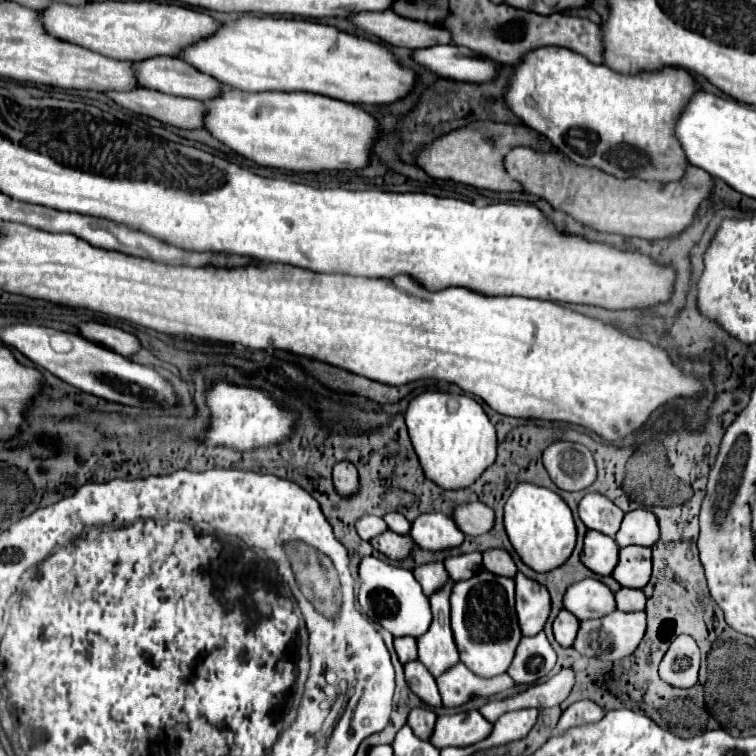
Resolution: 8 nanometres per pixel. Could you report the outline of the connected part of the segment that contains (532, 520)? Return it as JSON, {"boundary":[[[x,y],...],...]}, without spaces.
{"boundary":[[[519,484],[509,496],[505,504],[505,530],[519,558],[541,574],[563,566],[577,544],[577,530],[569,506],[553,490],[535,484]]]}

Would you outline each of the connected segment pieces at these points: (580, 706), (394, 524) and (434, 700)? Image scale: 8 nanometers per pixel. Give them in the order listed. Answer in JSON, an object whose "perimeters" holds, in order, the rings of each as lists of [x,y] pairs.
{"perimeters":[[[[579,700],[563,712],[563,716],[557,724],[557,732],[561,734],[567,728],[573,728],[573,726],[579,726],[585,722],[597,722],[603,718],[603,714],[605,714],[605,710],[599,704],[595,704],[591,700]]],[[[389,512],[383,516],[387,526],[397,532],[397,534],[409,534],[409,528],[411,528],[411,522],[403,516],[403,514],[397,514],[397,512]]],[[[419,660],[405,664],[405,678],[407,678],[409,688],[411,688],[425,704],[429,704],[429,706],[433,706],[433,708],[439,708],[439,706],[441,706],[441,696],[439,696],[435,678],[429,674],[429,670],[427,670]]]]}

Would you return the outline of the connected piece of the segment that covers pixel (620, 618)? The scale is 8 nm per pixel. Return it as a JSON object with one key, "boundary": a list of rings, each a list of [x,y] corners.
{"boundary":[[[615,610],[613,614],[605,616],[605,618],[597,618],[597,620],[583,620],[581,628],[577,632],[577,640],[573,644],[573,648],[583,654],[583,656],[593,656],[599,660],[621,660],[629,654],[633,654],[639,646],[639,642],[645,636],[645,628],[647,628],[647,616],[645,612],[621,612]]]}

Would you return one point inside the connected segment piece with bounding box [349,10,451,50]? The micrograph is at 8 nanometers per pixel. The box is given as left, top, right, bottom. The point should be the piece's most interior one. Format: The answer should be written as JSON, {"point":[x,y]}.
{"point":[394,30]}

